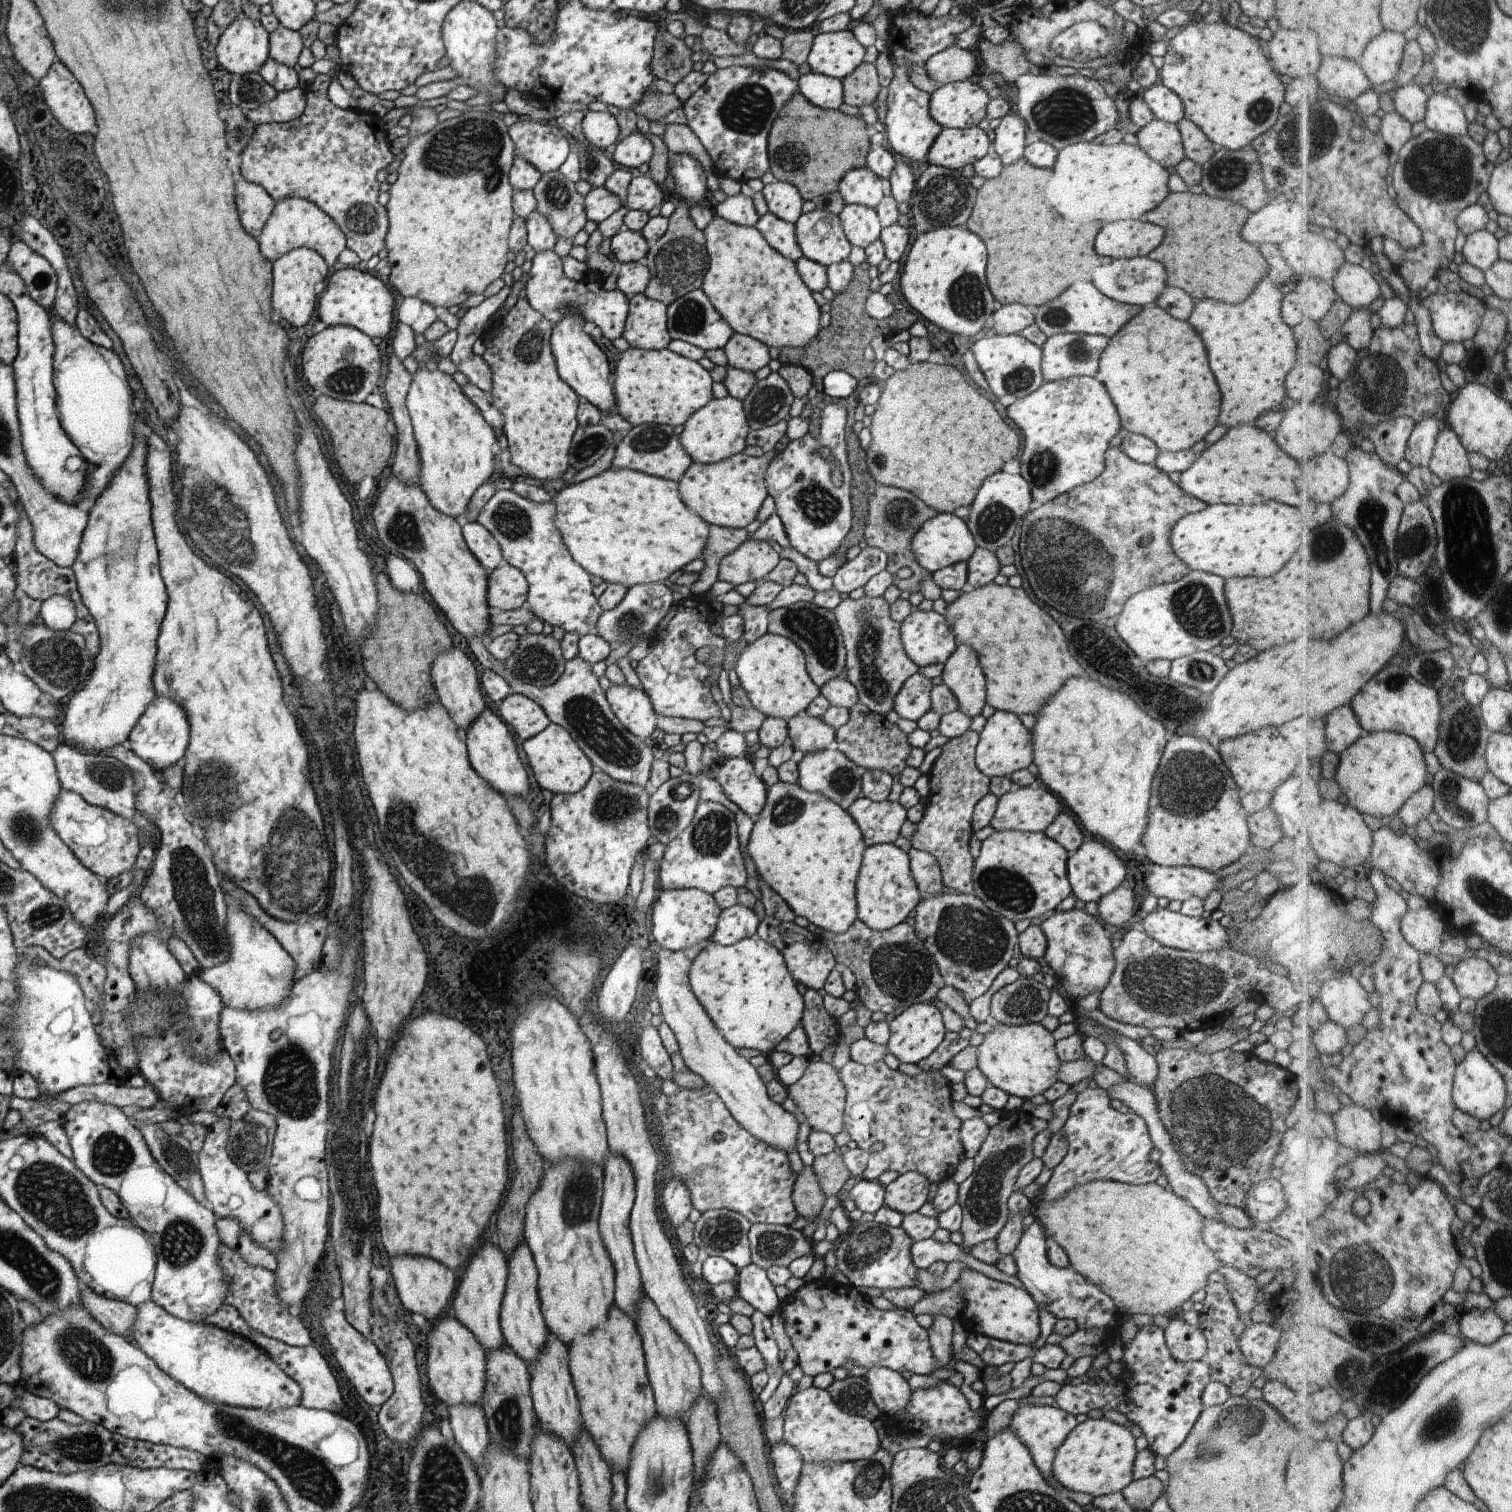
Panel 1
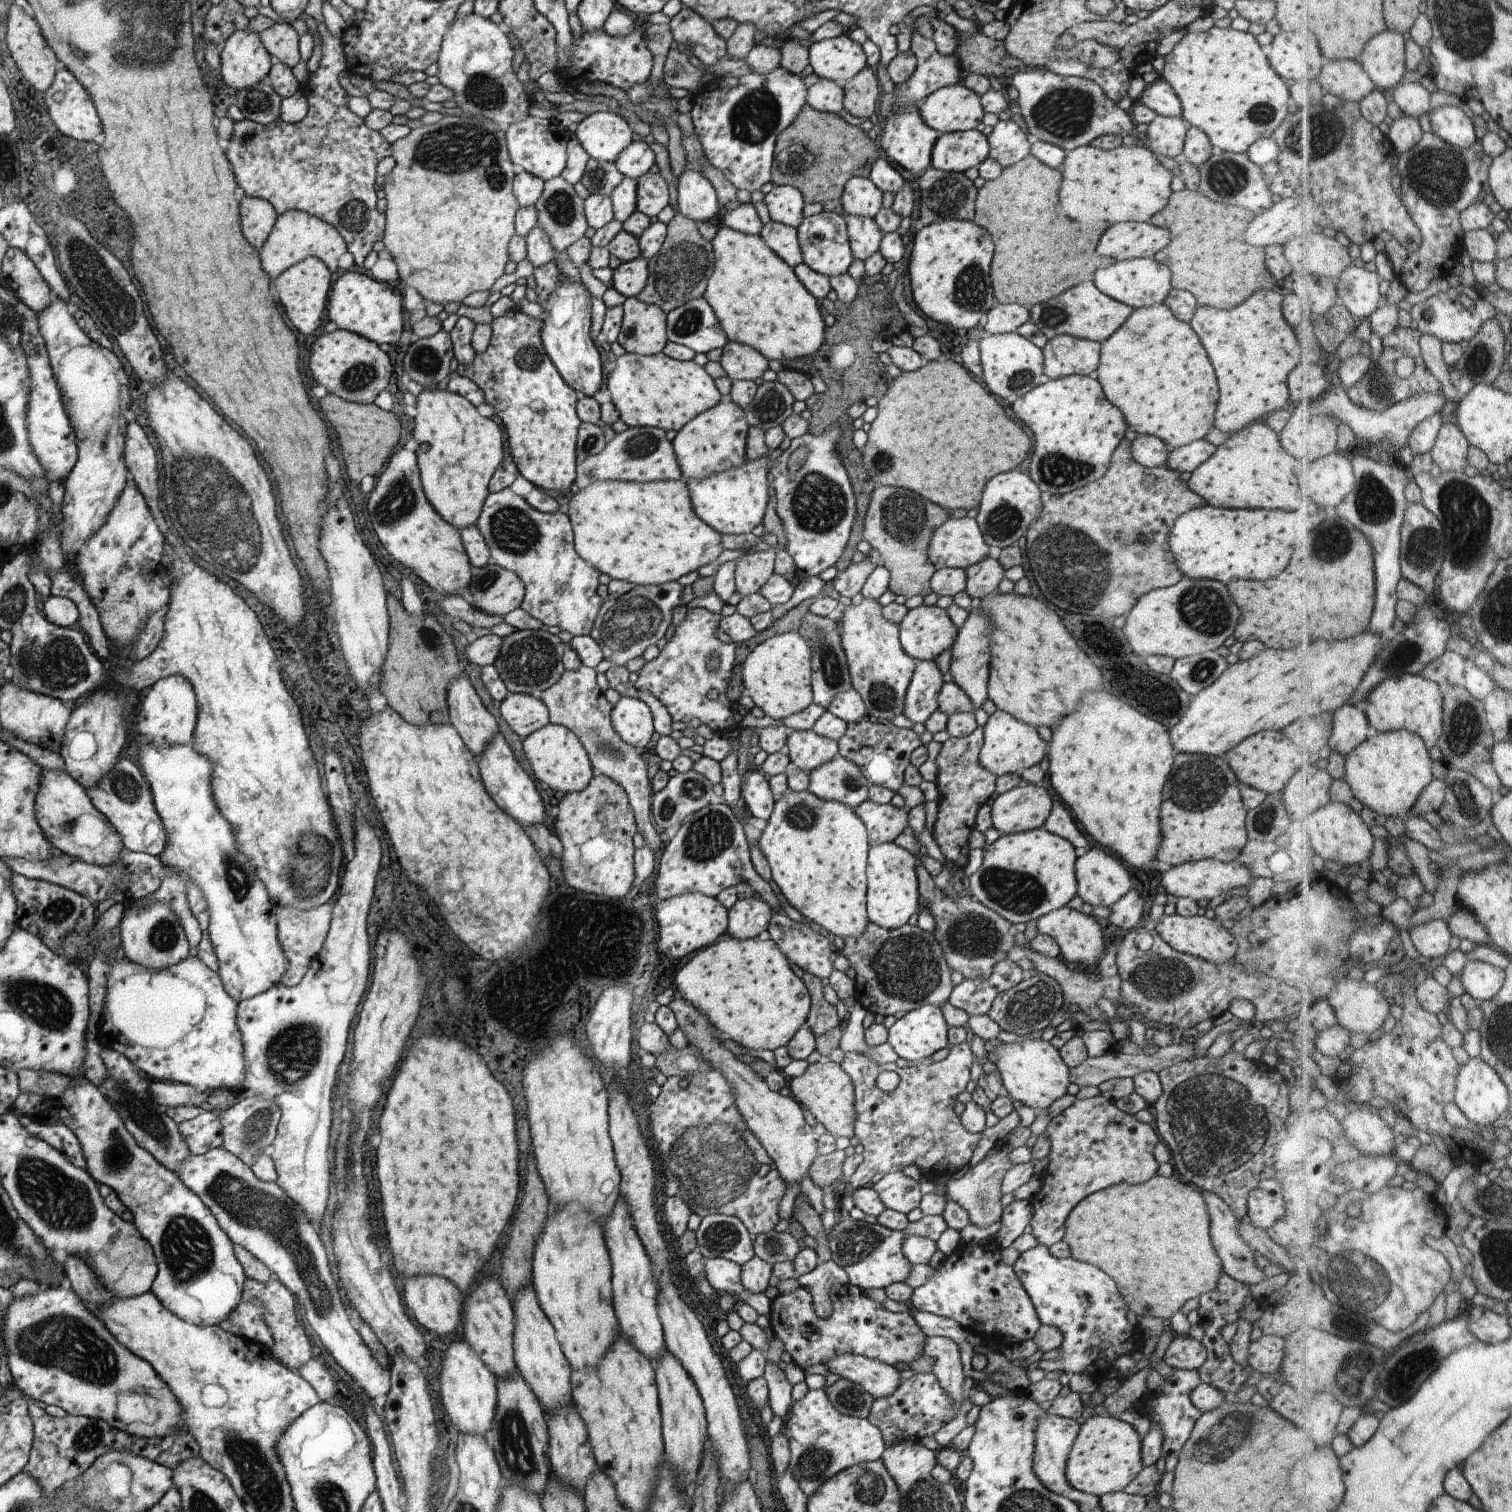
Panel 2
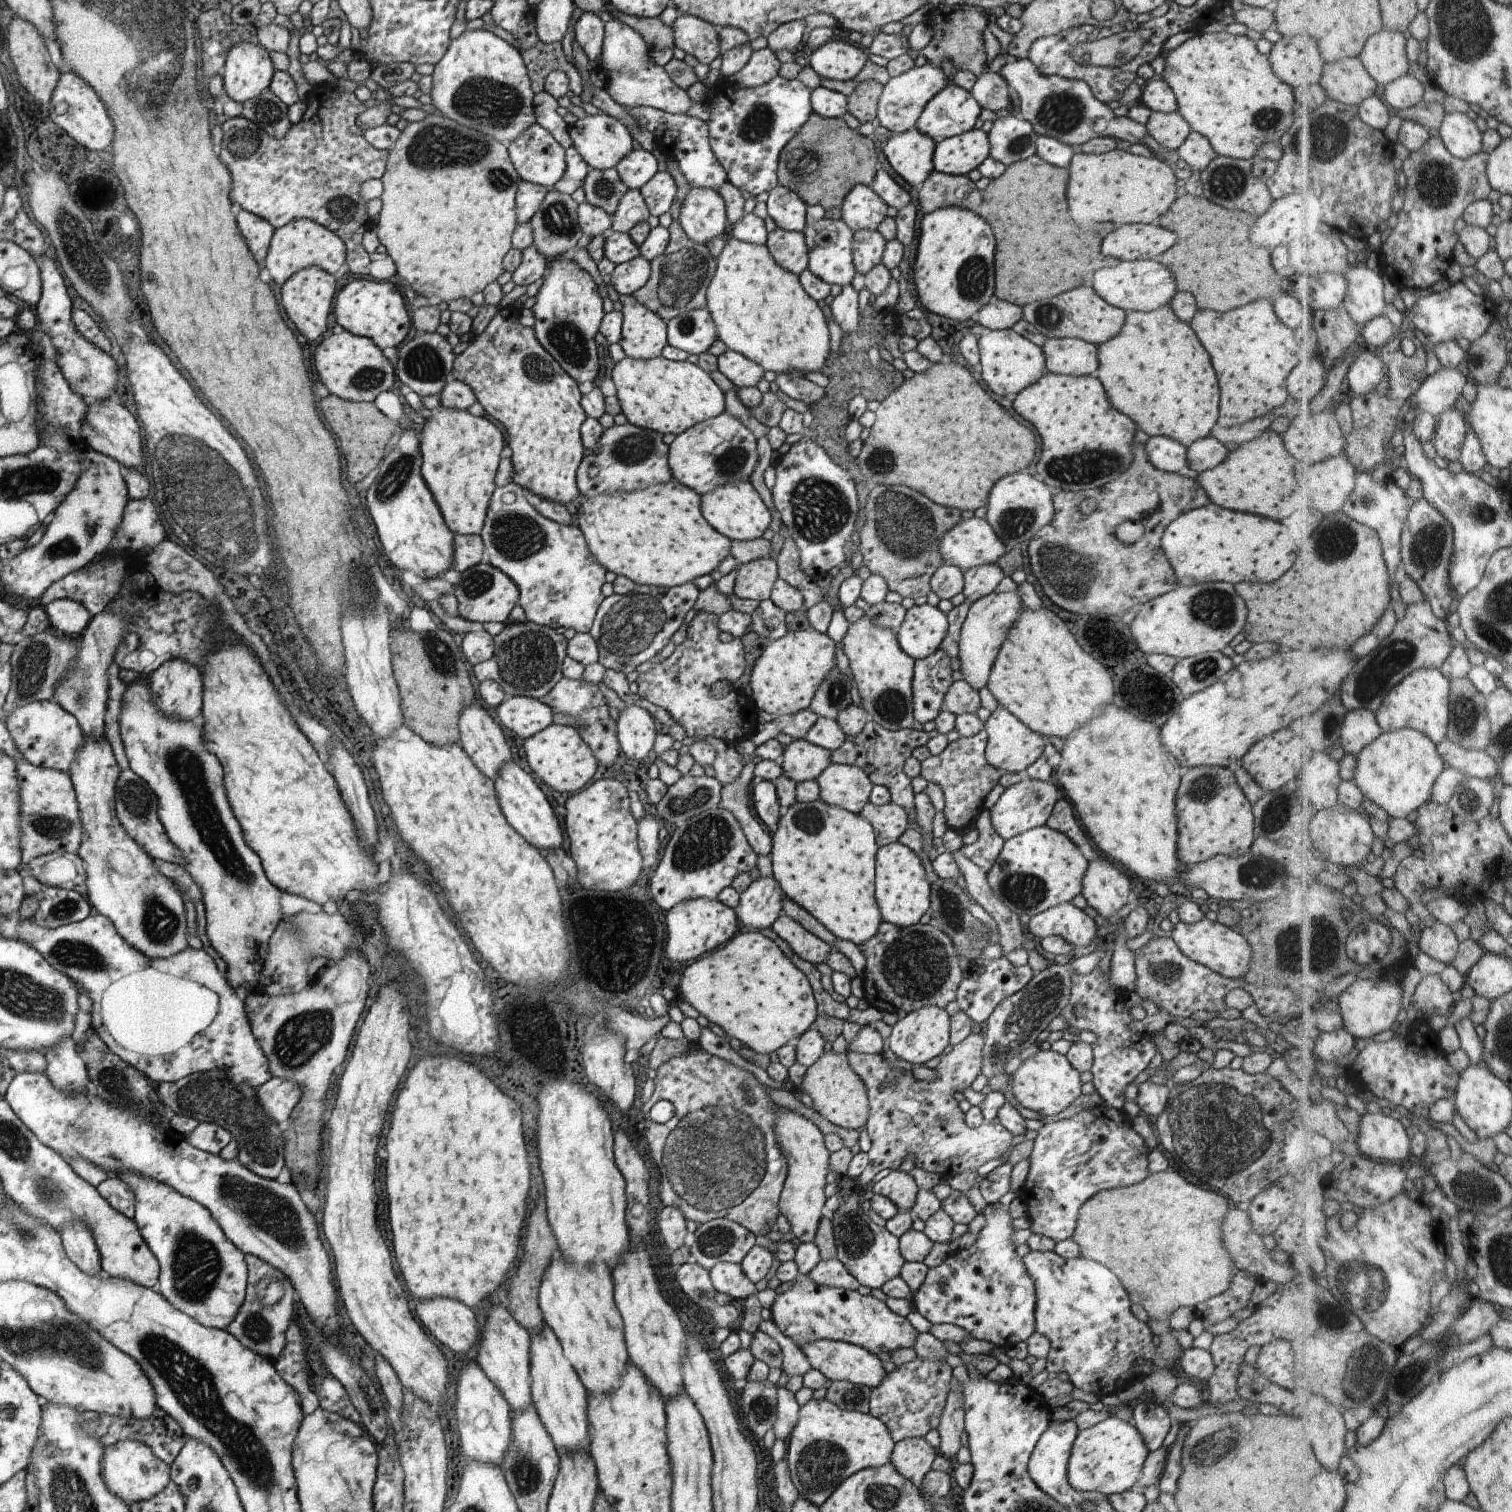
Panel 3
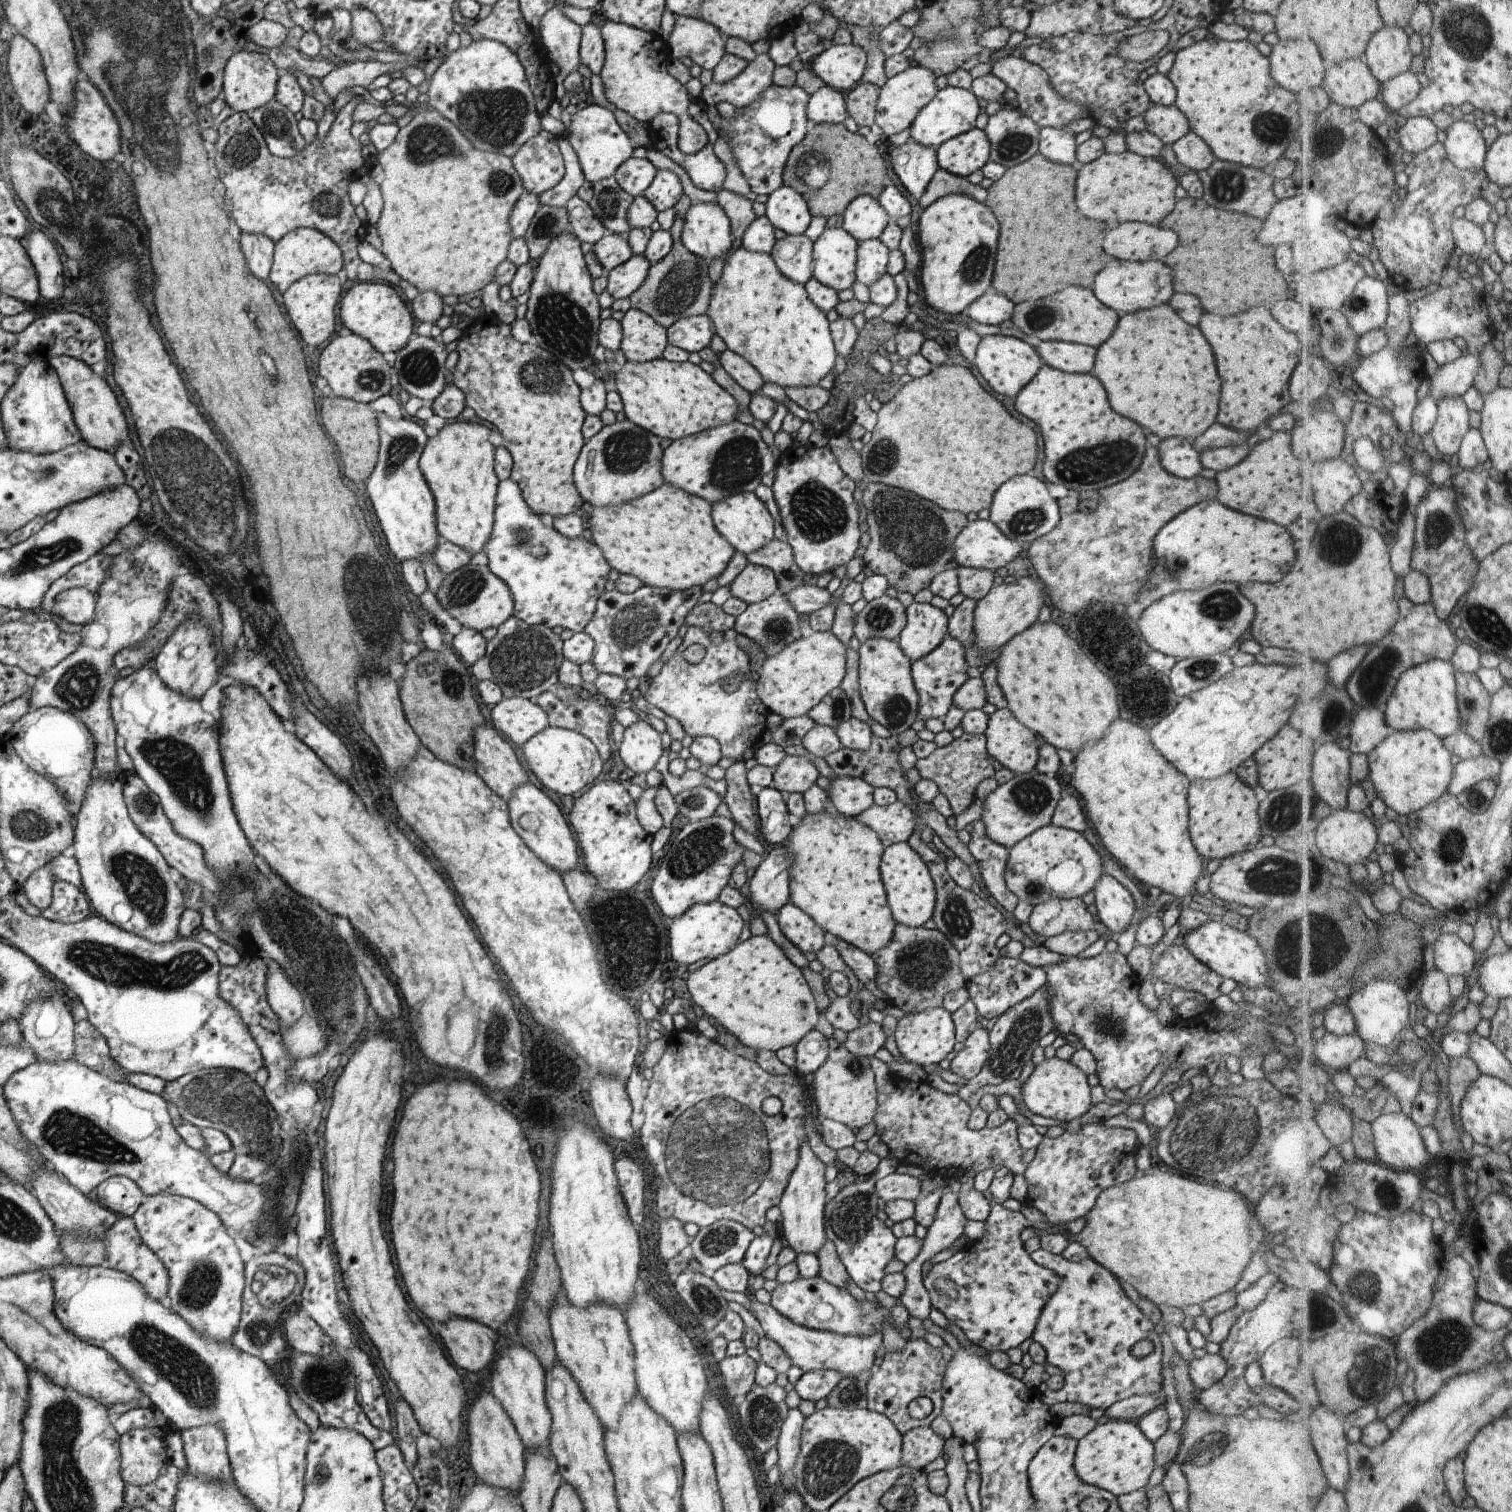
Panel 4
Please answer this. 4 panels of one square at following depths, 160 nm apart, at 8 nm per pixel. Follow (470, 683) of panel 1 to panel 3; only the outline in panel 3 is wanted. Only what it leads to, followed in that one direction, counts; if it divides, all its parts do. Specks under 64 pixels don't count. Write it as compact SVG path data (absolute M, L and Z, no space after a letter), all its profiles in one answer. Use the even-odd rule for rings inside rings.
M478 701L468 704L461 716L461 748L470 756L479 772L490 780L496 780L502 772L502 764L512 762L510 746L500 726L482 708Z

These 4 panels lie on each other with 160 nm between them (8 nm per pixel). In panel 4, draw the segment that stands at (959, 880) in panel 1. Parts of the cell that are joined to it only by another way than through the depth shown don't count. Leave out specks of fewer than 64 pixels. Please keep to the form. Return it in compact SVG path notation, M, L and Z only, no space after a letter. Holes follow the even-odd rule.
M963 733L946 746L936 747L930 756L918 759L916 767L922 779L936 783L939 792L949 800L954 816L962 814L972 804L976 798L975 792L978 784L986 778L994 777L996 772L987 751L986 735L970 733Z

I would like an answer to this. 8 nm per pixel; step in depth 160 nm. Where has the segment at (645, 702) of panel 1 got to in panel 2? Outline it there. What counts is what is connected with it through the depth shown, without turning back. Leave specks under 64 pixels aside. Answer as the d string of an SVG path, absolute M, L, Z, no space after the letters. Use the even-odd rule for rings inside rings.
M621 696L611 710L611 721L623 742L638 752L642 751L654 734L652 712L638 697Z

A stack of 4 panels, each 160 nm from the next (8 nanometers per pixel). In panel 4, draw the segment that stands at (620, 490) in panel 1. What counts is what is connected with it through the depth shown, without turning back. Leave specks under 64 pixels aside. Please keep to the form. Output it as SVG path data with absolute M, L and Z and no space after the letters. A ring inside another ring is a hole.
M664 482L652 492L630 502L594 507L588 536L600 548L611 568L616 568L618 572L626 575L637 576L643 585L675 591L702 587L710 578L717 578L722 574L736 552L716 530L711 510L711 504L702 497L691 495L673 484Z

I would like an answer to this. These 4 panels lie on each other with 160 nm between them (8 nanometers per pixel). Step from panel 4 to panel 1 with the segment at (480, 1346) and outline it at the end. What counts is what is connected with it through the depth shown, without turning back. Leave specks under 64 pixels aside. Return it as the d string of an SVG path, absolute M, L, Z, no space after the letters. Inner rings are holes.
M393 1256L389 1257L390 1272L394 1278L394 1286L400 1302L407 1310L418 1312L432 1320L442 1314L448 1306L448 1300L456 1288L456 1274L454 1270L424 1256Z

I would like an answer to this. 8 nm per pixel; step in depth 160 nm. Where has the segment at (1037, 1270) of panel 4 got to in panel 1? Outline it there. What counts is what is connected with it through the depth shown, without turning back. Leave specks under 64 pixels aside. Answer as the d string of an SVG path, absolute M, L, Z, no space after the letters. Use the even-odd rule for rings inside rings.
M970 1268L962 1271L959 1280L964 1284L964 1314L968 1322L968 1330L1009 1343L1032 1345L1036 1342L1040 1336L1038 1305L1028 1291L995 1281Z

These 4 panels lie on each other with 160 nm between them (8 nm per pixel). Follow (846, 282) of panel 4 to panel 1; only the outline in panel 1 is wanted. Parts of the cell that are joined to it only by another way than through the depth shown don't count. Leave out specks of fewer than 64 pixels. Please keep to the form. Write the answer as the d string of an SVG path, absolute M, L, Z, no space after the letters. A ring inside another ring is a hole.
M822 208L802 213L795 222L795 231L803 255L825 267L846 260L852 250L839 215Z

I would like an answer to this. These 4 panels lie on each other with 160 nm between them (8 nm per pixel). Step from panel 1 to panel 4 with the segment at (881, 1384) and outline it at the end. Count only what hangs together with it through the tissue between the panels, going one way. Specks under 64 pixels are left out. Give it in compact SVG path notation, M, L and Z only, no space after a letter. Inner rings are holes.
M751 1297L754 1316L762 1325L765 1336L777 1342L790 1357L792 1364L804 1372L814 1370L837 1370L844 1377L866 1379L874 1370L876 1350L882 1344L881 1334L871 1337L858 1335L841 1335L832 1331L809 1329L783 1317L770 1303L763 1304Z

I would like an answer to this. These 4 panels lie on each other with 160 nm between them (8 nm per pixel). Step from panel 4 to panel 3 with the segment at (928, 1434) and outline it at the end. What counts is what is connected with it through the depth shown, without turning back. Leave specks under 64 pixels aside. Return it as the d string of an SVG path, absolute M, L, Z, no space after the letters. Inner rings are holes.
M924 1437L906 1438L895 1444L891 1464L901 1476L920 1488L924 1476L933 1470L934 1460L939 1454L938 1449L930 1446Z

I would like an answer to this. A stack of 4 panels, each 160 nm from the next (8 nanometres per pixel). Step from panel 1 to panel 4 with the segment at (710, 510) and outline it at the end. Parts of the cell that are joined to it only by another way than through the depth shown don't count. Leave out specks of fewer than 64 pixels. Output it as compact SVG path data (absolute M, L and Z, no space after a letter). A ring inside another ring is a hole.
M739 492L711 504L711 515L716 530L735 548L747 555L760 550L774 539L774 528L778 525L762 500L755 493Z

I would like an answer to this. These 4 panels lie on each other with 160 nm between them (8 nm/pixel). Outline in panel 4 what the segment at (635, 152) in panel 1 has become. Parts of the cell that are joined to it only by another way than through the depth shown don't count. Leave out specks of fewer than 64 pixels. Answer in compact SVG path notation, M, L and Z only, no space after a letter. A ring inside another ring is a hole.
M630 157L625 160L613 174L618 184L633 197L642 195L652 184L657 168L647 157Z

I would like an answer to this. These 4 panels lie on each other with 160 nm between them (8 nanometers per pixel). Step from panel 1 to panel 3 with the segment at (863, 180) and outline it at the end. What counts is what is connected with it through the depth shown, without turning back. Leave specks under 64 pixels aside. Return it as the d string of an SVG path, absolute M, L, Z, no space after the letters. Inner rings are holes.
M856 185L842 202L841 219L852 232L858 230L878 230L884 218L887 218L887 205L871 186Z

